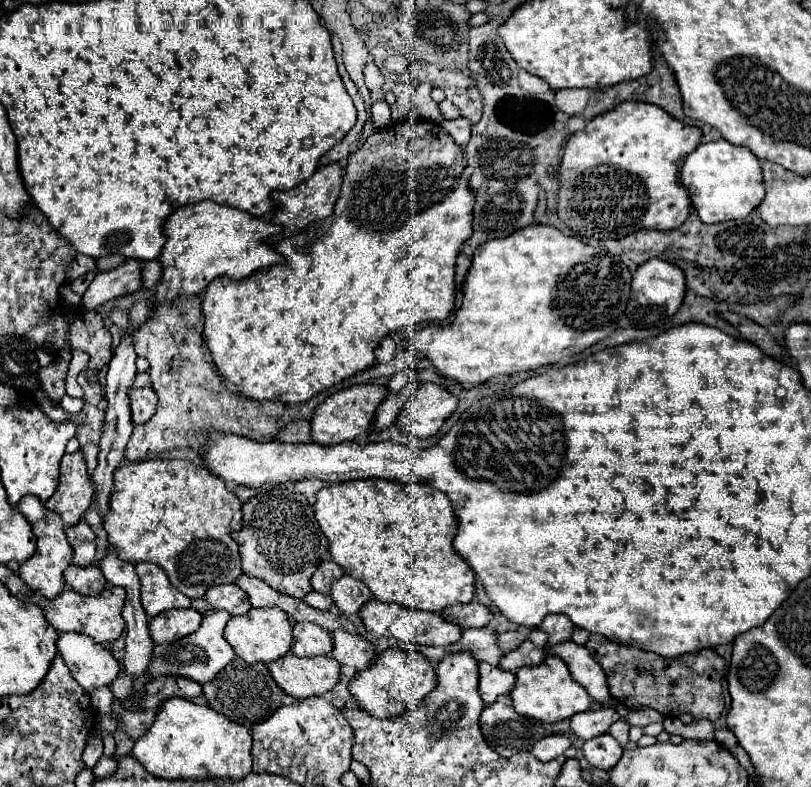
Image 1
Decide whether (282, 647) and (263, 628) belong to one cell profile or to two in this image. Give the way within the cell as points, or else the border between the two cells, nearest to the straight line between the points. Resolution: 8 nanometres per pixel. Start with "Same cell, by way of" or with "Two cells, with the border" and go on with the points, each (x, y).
Same cell, by way of (274, 641)

